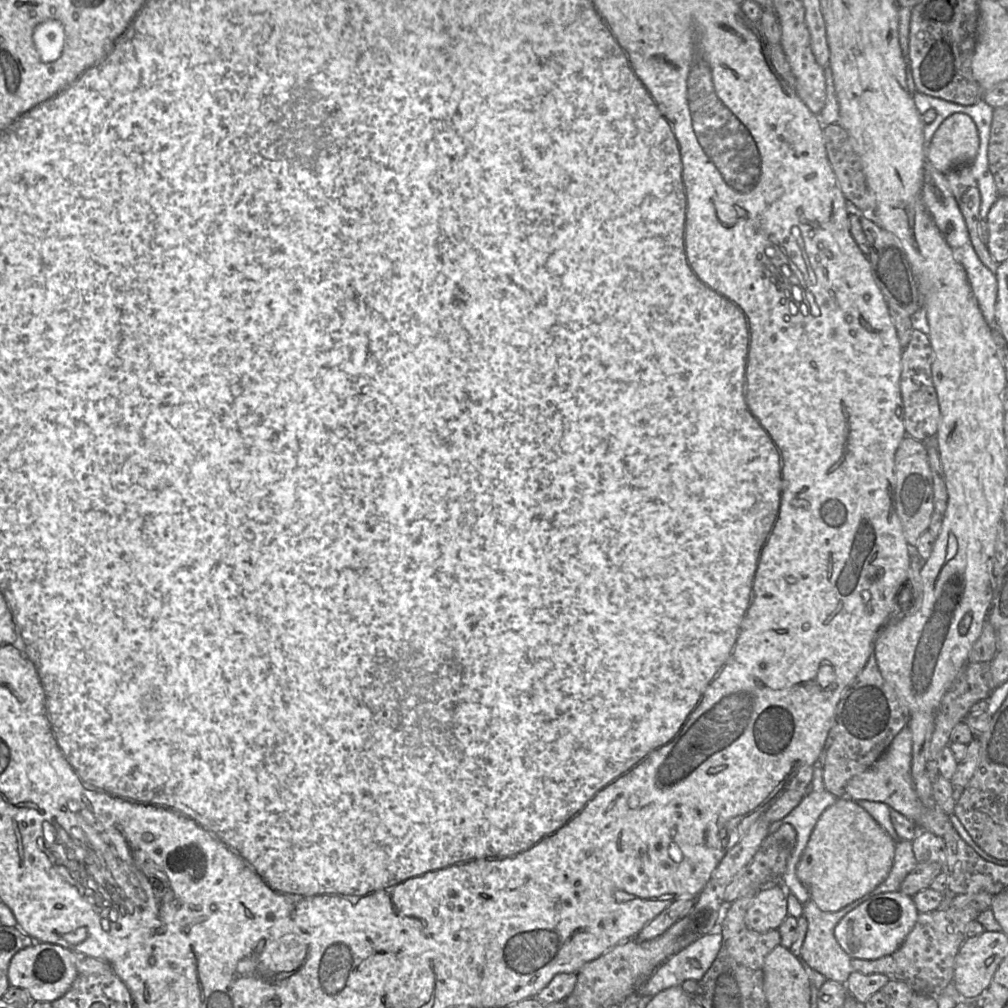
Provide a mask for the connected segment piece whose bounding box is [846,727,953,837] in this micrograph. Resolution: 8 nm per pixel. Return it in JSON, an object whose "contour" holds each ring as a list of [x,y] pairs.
{"contour":[[[909,727],[903,728],[892,740],[886,751],[866,771],[851,778],[846,786],[846,796],[852,800],[883,802],[890,808],[910,819],[919,830],[926,830],[943,837],[953,827],[950,815],[939,805],[926,807],[919,799],[911,776],[912,733]]]}

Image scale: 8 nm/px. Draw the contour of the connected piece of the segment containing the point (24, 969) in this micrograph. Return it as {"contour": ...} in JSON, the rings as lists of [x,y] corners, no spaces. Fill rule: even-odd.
{"contour":[[[34,942],[19,950],[10,960],[8,981],[12,987],[25,989],[32,1001],[54,1001],[63,996],[78,976],[72,952],[61,945]]]}

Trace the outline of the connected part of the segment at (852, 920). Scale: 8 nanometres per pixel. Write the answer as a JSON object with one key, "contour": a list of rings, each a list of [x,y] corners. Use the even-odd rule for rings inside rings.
{"contour":[[[900,891],[880,893],[848,912],[835,926],[834,936],[851,959],[875,960],[892,955],[901,946],[918,914],[912,897]]]}

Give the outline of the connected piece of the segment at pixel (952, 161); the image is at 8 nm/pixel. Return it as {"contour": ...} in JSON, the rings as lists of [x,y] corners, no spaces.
{"contour":[[[954,113],[935,131],[926,146],[926,161],[936,170],[949,170],[970,164],[979,149],[979,134],[973,119],[967,114]]]}

